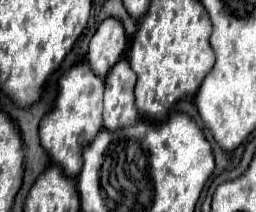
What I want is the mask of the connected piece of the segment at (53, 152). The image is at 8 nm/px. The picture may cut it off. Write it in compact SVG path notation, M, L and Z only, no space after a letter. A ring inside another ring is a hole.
M87 61L75 63L59 79L59 89L53 109L47 115L43 115L39 123L39 137L51 161L63 167L67 175L75 177L81 171L81 151L93 139L93 135L103 127L101 101L103 101L103 79L93 73Z

